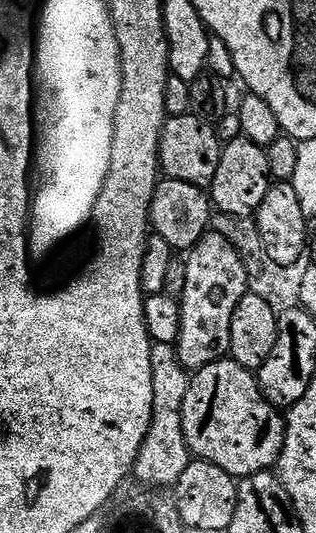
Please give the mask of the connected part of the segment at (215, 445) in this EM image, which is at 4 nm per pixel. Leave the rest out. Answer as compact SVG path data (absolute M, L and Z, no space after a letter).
M245 370L225 374L213 390L213 407L205 422L197 418L197 402L189 396L184 405L188 448L198 459L214 462L228 474L248 476L274 467L284 444L286 419L266 402L254 375Z

